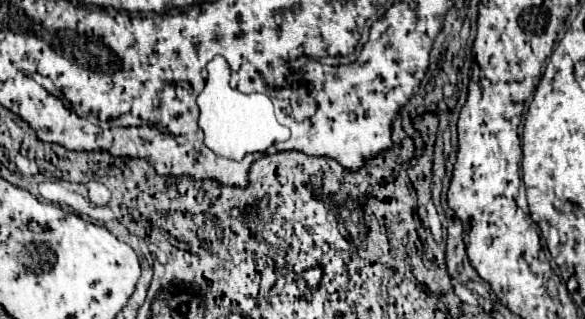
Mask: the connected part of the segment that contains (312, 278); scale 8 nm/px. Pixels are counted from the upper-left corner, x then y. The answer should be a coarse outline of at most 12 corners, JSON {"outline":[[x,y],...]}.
{"outline":[[323,265],[301,273],[307,289],[317,289],[323,277]]}

